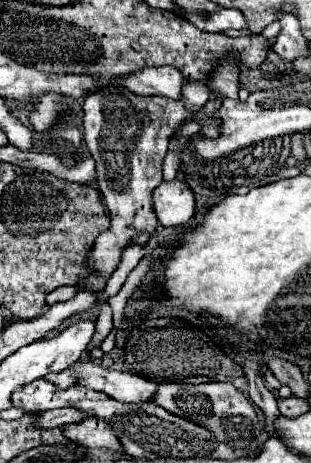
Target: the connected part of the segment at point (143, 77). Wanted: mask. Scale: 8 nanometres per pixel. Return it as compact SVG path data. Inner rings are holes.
M160 66L160 68L146 68L130 78L118 80L116 84L126 86L142 96L166 96L172 100L182 100L182 86L188 84L188 78L182 76L180 70L174 66Z

